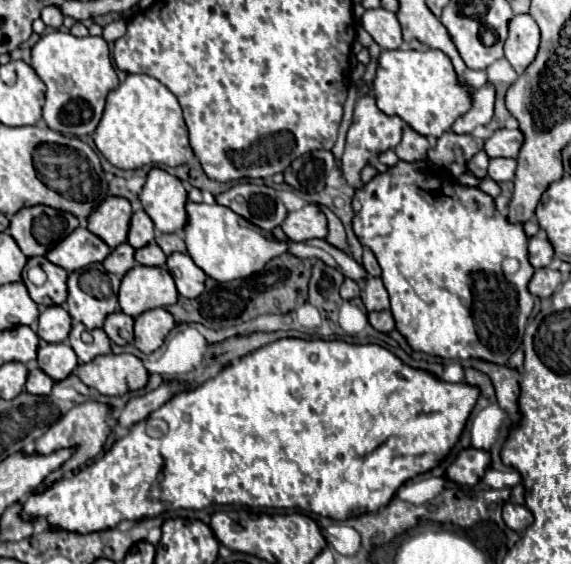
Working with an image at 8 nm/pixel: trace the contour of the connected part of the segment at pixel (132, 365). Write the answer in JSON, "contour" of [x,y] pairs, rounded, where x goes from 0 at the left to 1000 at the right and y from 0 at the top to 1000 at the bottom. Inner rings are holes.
{"contour":[[[179,629],[137,651],[137,668],[189,704],[214,704],[259,683],[259,658],[238,629]]]}

